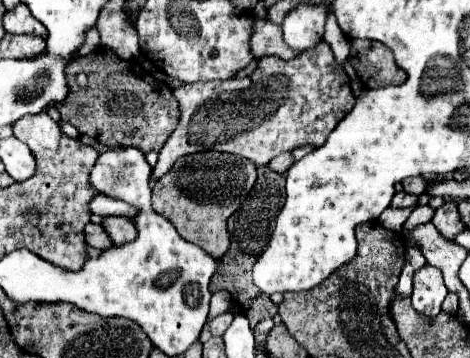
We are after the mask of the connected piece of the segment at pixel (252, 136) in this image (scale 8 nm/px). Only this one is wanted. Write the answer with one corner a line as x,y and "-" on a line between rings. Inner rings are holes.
324,41
290,61
274,55
260,57
256,71
244,79
184,83
174,89
174,95
180,103
180,123
152,167
152,181
190,153
212,149
268,165
284,151
302,145
320,147
356,103
346,71

